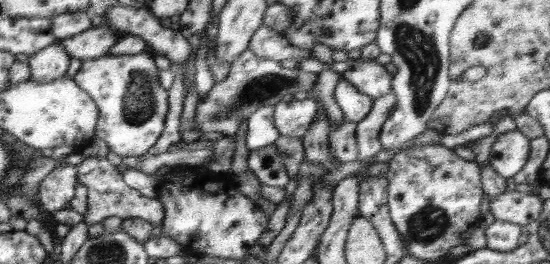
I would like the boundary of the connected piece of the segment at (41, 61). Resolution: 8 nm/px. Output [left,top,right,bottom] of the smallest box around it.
[28,43,70,81]

